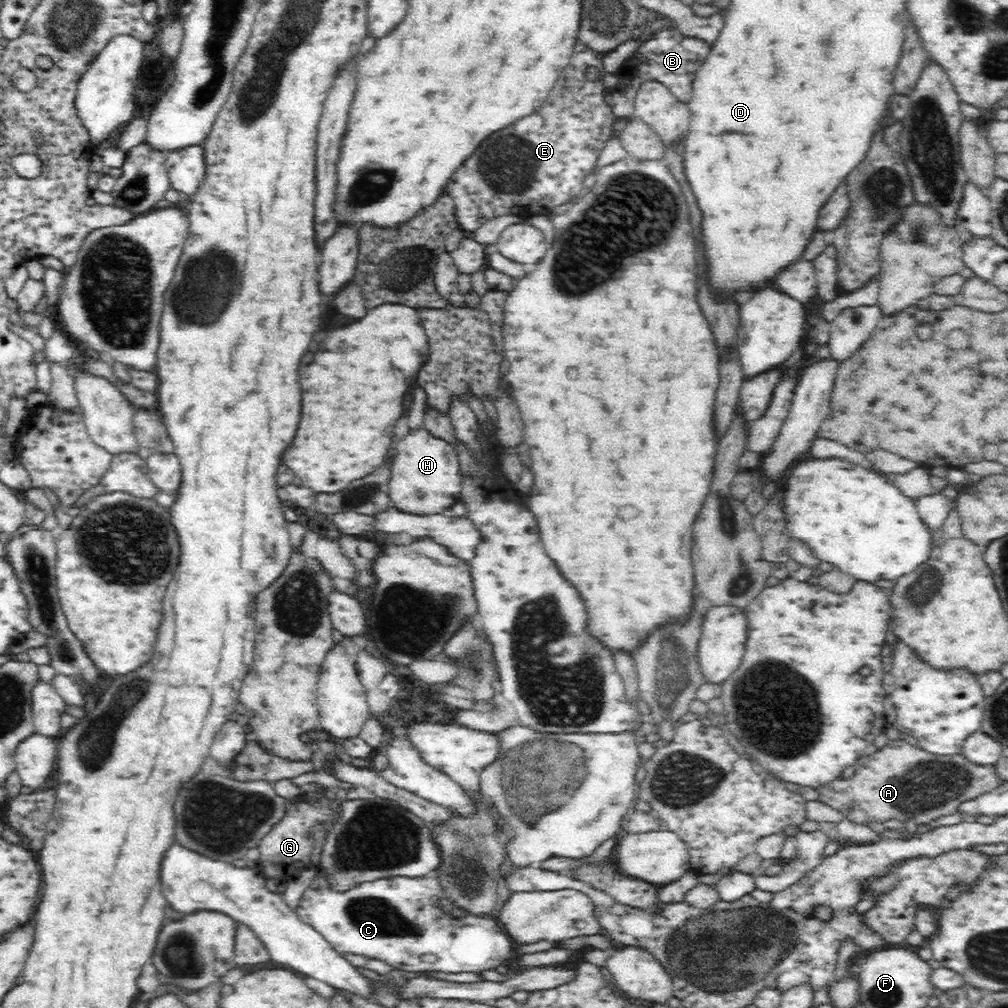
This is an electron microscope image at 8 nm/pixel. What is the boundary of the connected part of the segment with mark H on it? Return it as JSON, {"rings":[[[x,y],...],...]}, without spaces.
{"rings":[[[422,426],[398,440],[392,458],[392,480],[388,482],[391,505],[414,514],[442,513],[459,499],[462,474],[452,443],[434,436]]]}

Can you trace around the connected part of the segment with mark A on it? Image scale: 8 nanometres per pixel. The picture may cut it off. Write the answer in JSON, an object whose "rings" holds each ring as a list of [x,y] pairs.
{"rings":[[[894,740],[875,753],[860,757],[850,778],[836,778],[818,786],[818,800],[834,810],[842,812],[856,824],[886,822],[886,820],[914,820],[918,824],[932,822],[936,818],[954,814],[966,801],[1000,786],[993,765],[976,765],[962,754],[956,756],[932,756],[929,752],[914,748],[904,740]]]}

